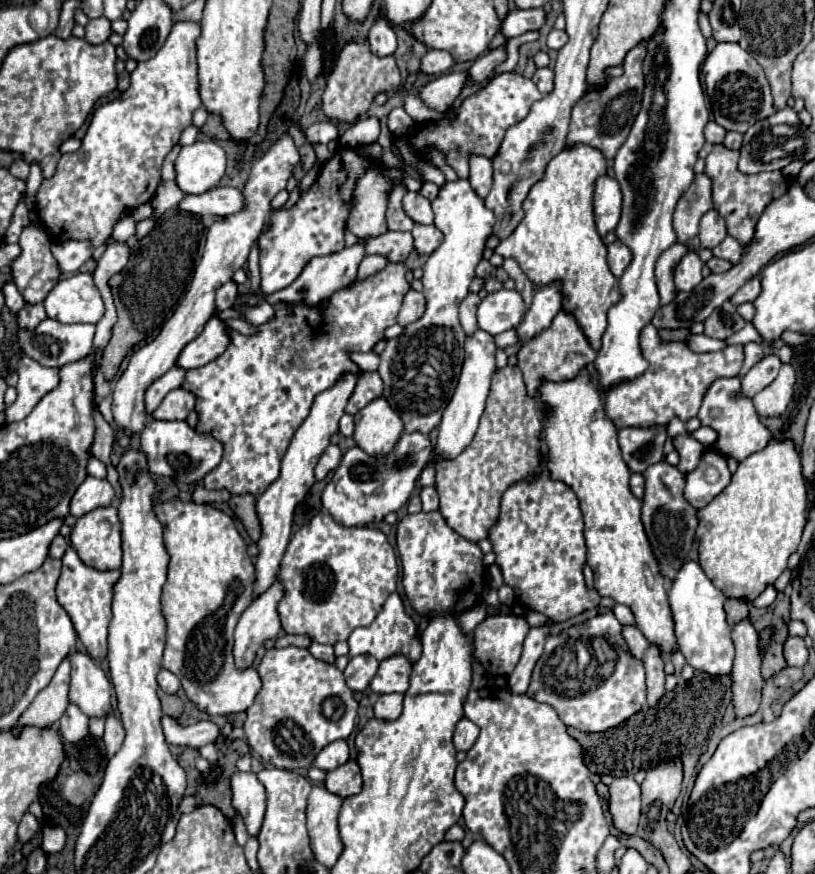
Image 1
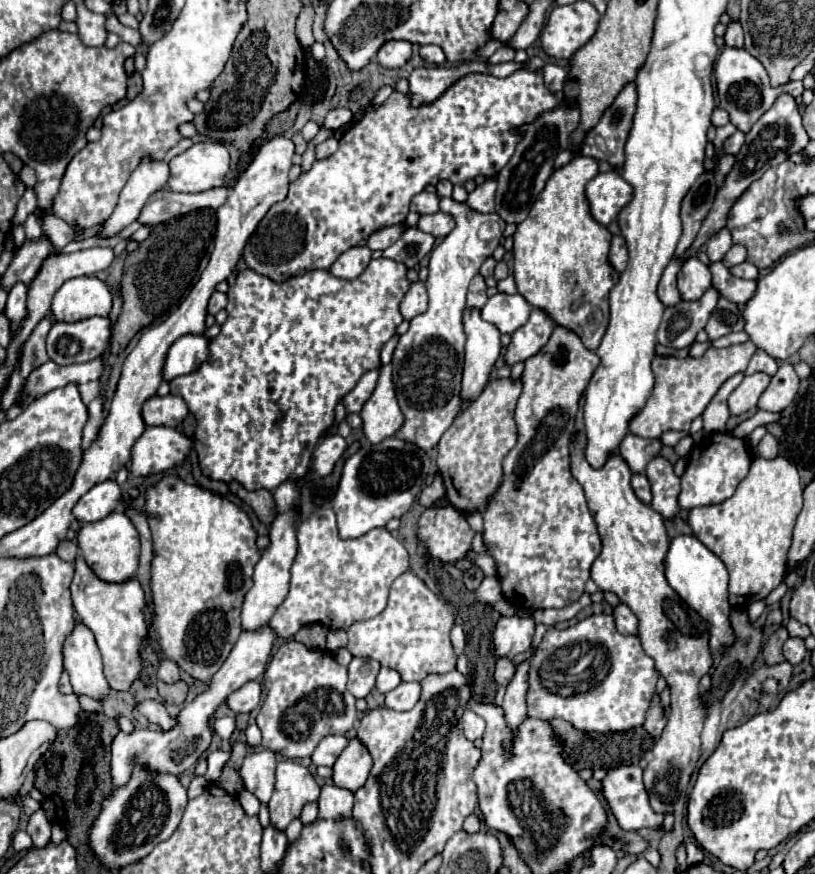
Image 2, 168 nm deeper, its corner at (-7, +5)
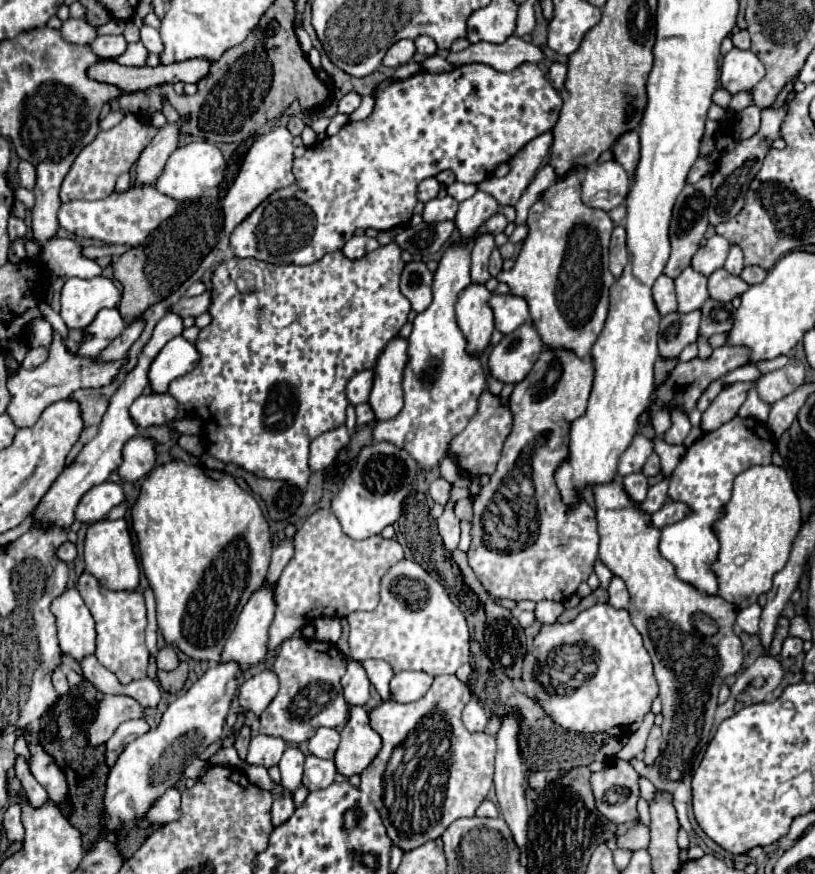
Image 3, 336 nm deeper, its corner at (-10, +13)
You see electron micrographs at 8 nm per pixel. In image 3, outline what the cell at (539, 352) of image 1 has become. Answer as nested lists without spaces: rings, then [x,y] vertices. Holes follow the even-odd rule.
[[[557,349],[543,351],[533,367],[533,371],[515,385],[509,409],[513,415],[511,433],[503,445],[503,453],[495,473],[489,483],[479,489],[473,497],[473,519],[471,519],[471,547],[467,551],[469,565],[475,571],[477,579],[491,595],[493,601],[513,599],[513,601],[567,601],[593,573],[593,563],[599,553],[599,533],[595,511],[581,499],[571,511],[565,509],[559,489],[555,485],[553,473],[567,457],[569,443],[569,425],[585,413],[593,381],[593,359],[579,359],[575,353]]]

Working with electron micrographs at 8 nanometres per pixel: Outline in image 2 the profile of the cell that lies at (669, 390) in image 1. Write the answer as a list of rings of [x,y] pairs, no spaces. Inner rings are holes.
[[[752,341],[726,347],[726,349],[714,349],[710,347],[702,359],[676,359],[676,357],[660,357],[656,355],[652,361],[652,371],[656,375],[654,389],[644,405],[642,411],[638,411],[628,429],[634,435],[658,439],[664,431],[676,429],[676,431],[688,431],[690,423],[702,415],[710,399],[716,395],[720,385],[732,377],[734,373],[746,371],[752,353],[756,351],[756,345]]]

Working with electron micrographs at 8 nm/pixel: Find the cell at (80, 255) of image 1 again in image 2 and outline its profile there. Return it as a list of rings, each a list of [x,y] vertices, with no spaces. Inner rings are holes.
[[[142,159],[138,169],[132,173],[130,181],[120,193],[114,213],[104,221],[98,237],[114,237],[132,221],[138,219],[148,197],[168,183],[168,163]]]

